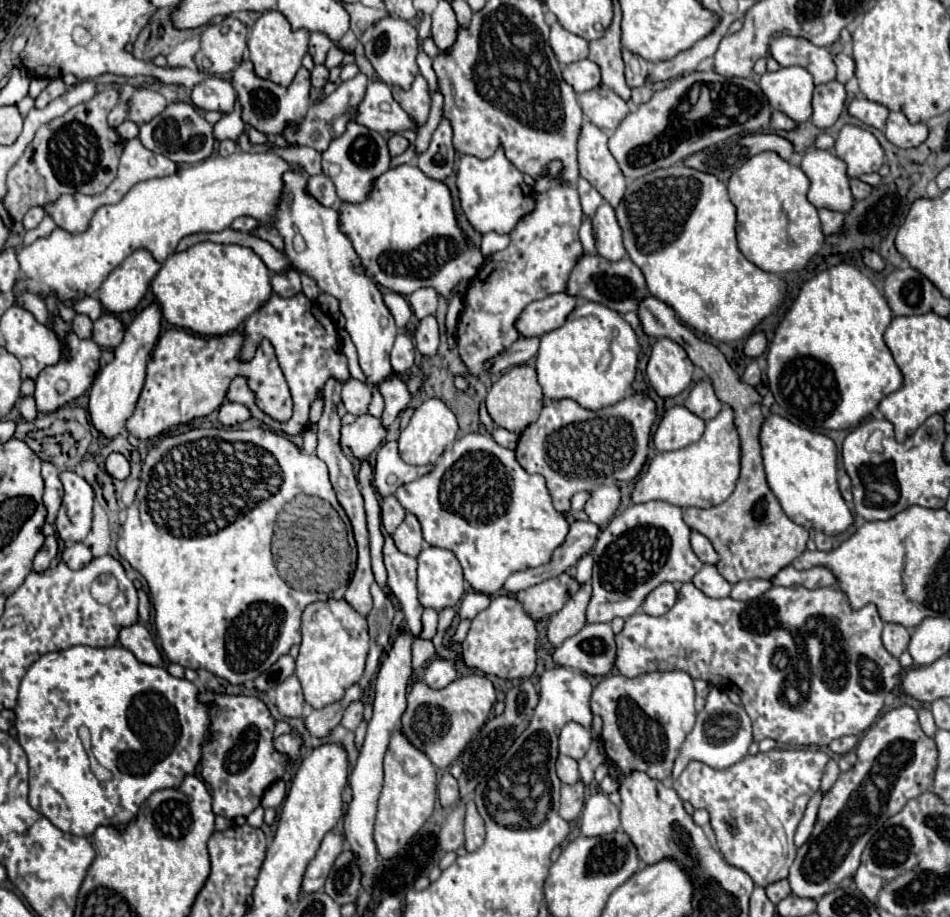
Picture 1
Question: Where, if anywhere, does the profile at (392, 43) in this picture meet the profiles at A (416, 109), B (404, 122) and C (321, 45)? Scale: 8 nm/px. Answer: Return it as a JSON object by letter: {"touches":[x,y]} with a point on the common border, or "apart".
{"A":{"touches":[408,87]},"B":{"touches":[383,82]},"C":"apart"}

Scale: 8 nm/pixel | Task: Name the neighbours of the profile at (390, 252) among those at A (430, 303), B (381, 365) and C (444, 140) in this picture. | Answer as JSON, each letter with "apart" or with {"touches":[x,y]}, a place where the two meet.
{"A":{"touches":[425,286]},"B":{"touches":[355,252]},"C":{"touches":[426,175]}}

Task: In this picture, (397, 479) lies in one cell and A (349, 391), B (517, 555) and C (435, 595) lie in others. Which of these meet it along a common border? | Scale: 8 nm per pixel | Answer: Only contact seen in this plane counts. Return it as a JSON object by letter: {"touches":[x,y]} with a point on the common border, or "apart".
{"A":"apart","B":{"touches":[412,480]},"C":"apart"}

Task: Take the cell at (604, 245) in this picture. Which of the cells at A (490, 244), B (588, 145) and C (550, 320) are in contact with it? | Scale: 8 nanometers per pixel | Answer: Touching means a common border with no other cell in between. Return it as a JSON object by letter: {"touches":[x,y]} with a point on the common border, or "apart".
{"A":"apart","B":{"touches":[609,204]},"C":"apart"}

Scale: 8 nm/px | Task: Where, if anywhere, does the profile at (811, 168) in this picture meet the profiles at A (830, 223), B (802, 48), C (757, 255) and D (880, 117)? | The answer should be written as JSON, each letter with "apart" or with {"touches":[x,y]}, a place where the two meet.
{"A":{"touches":[832,210]},"B":"apart","C":{"touches":[808,187]},"D":"apart"}

